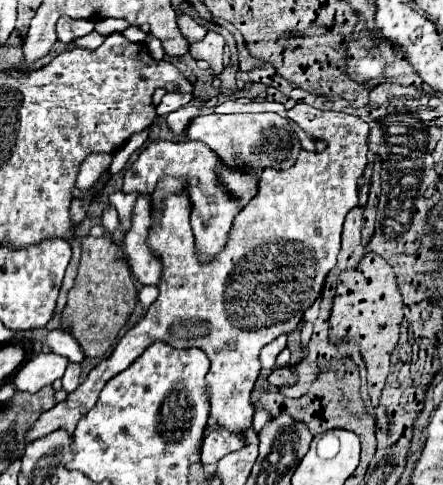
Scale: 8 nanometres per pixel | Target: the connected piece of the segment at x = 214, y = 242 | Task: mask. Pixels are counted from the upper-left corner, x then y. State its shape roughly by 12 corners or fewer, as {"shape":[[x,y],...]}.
{"shape":[[151,142],[125,170],[123,192],[151,196],[185,178],[195,256],[227,244],[239,200],[225,192],[207,144]]}

